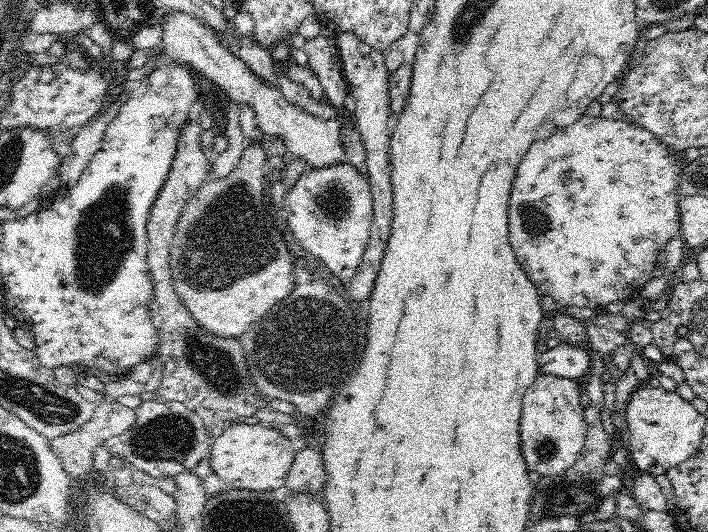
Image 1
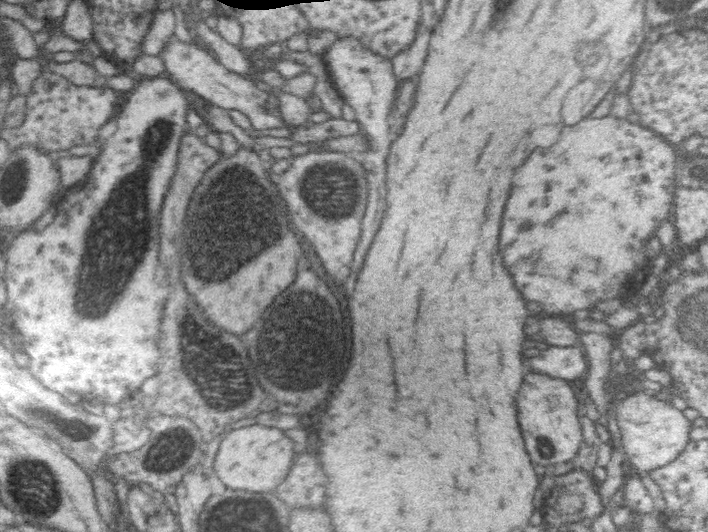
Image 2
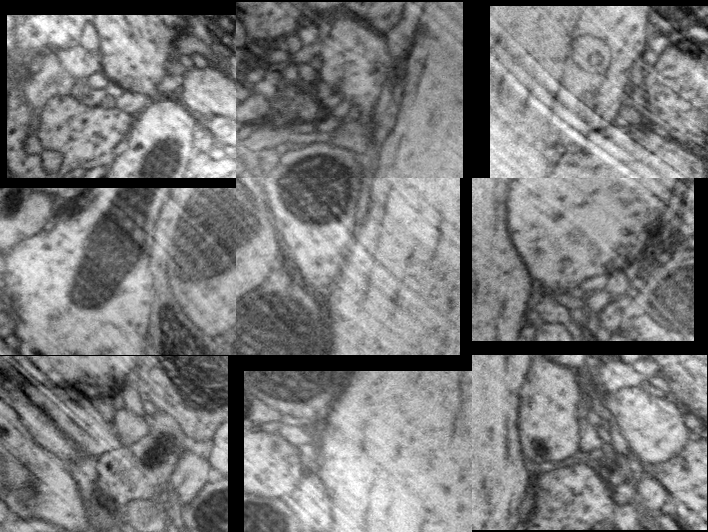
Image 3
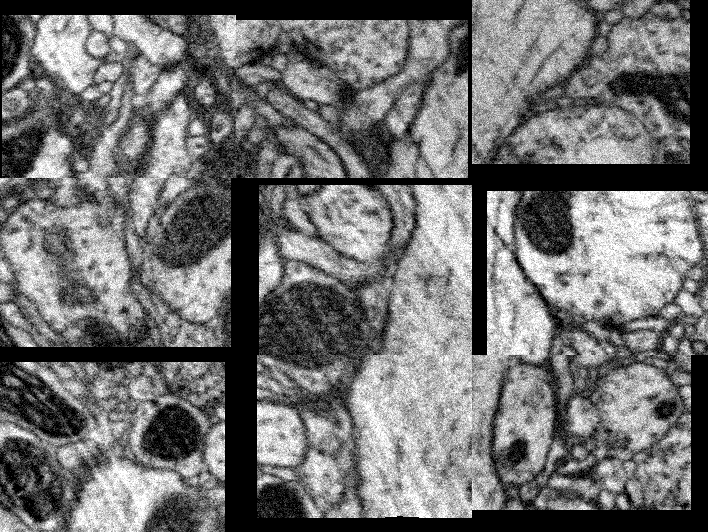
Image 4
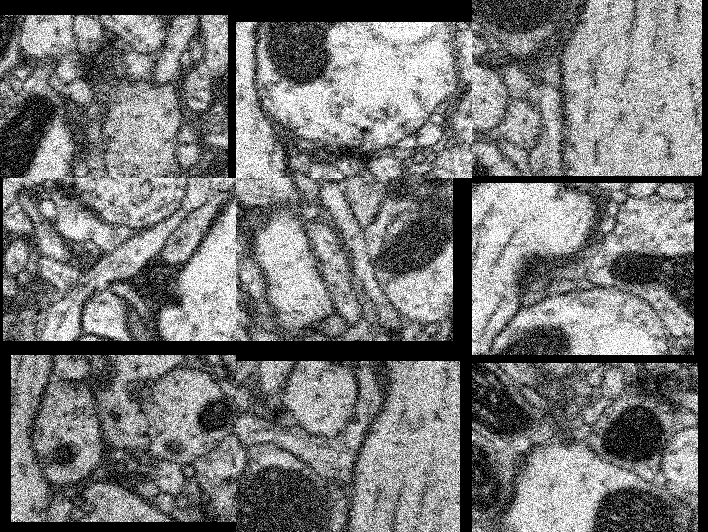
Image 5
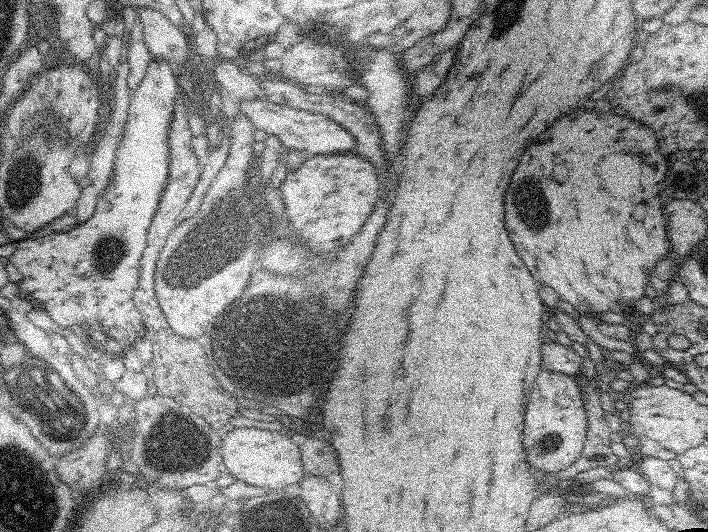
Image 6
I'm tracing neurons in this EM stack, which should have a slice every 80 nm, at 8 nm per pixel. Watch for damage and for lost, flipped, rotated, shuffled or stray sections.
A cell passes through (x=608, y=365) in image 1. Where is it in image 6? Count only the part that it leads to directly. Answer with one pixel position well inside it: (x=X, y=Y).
(x=591, y=330)

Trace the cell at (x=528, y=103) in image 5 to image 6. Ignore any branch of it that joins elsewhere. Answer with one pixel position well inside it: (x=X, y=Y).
(x=315, y=491)

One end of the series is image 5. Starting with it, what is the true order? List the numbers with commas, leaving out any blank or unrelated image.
5, 4, 6, 1, 2, 3

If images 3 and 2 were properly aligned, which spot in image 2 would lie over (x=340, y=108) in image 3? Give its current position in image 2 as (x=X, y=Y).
(x=351, y=114)

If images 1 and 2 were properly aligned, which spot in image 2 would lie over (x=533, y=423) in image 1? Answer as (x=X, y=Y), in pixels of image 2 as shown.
(x=527, y=422)

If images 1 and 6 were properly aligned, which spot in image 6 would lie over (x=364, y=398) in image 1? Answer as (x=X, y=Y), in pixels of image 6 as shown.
(x=358, y=391)

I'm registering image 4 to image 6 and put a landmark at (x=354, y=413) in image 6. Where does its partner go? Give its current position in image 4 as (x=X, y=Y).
(x=377, y=401)

